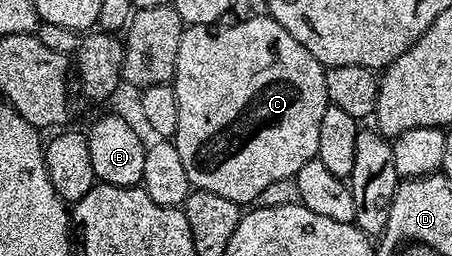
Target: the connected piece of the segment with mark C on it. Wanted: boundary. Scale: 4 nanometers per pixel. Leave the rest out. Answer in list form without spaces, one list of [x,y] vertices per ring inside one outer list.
[[[248,16],[243,20],[233,22],[236,23],[226,27],[225,30],[212,29],[207,26],[188,26],[184,31],[182,40],[178,44],[178,60],[174,79],[176,99],[178,100],[178,128],[174,141],[178,148],[178,157],[182,159],[182,165],[186,167],[186,176],[193,188],[214,192],[217,196],[226,196],[226,200],[252,204],[255,203],[258,194],[265,191],[274,180],[295,178],[296,173],[302,168],[302,164],[306,164],[310,159],[316,157],[318,128],[322,125],[322,112],[326,112],[330,103],[326,96],[326,80],[324,79],[326,67],[315,59],[282,24],[269,16]]]

